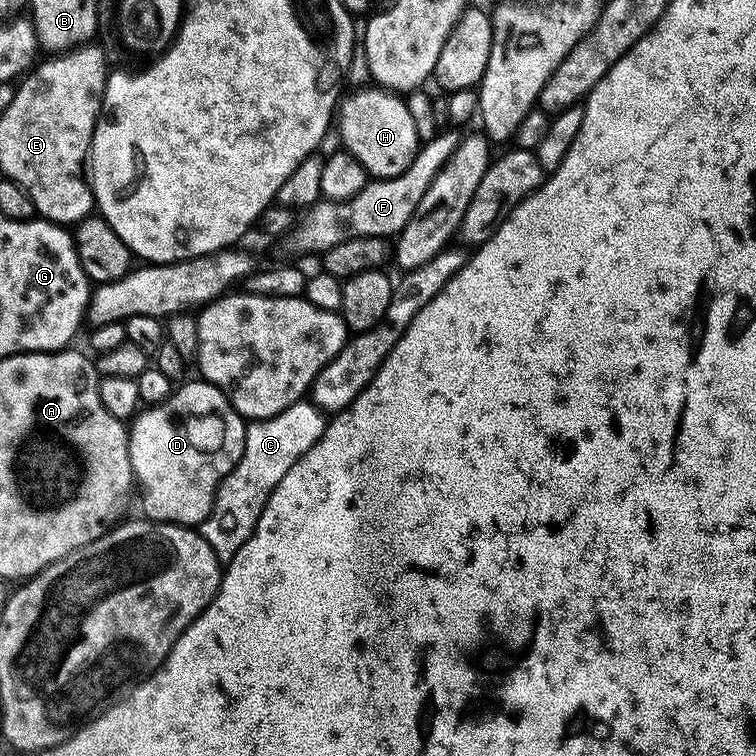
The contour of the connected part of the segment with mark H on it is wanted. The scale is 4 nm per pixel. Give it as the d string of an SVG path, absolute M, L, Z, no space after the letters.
M379 86L364 88L353 96L345 95L338 104L338 128L340 124L340 140L343 147L367 170L369 177L385 180L391 176L402 174L414 162L420 151L422 141L418 138L418 130L414 130L414 121L410 118L407 99L403 95L389 92Z

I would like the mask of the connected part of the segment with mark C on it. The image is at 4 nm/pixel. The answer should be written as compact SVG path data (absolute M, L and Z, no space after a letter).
M301 402L282 410L282 414L272 416L268 420L253 420L247 425L242 458L236 463L234 470L230 470L230 474L226 474L226 478L220 481L214 498L214 506L204 523L198 528L204 541L211 546L221 562L232 560L234 554L238 554L238 550L242 550L246 538L250 538L250 534L254 534L254 526L258 526L258 518L262 514L274 486L278 486L278 482L282 482L282 478L286 478L286 470L290 470L290 466L294 466L294 462L298 462L298 458L302 458L302 454L306 454L306 450L310 450L310 446L314 446L314 442L318 442L318 438L322 438L325 423L325 413L310 402Z

